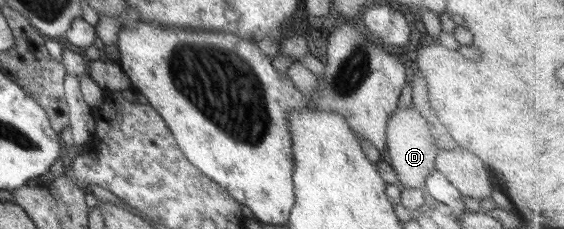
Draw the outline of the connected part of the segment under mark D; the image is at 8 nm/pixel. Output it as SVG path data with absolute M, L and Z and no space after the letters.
M412 104L408 108L397 106L394 112L390 113L385 128L385 145L388 148L390 166L395 170L401 184L399 188L424 185L426 177L435 169L435 156L440 149L436 147L426 121Z

